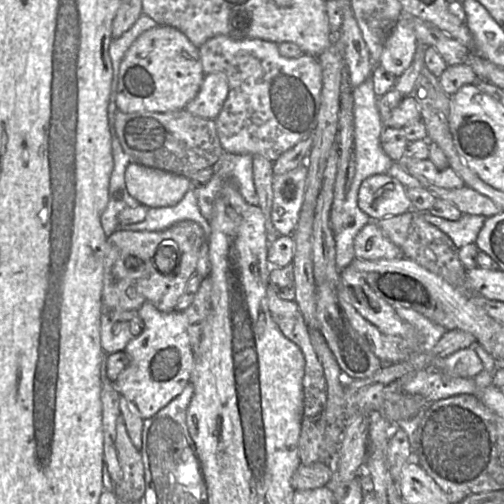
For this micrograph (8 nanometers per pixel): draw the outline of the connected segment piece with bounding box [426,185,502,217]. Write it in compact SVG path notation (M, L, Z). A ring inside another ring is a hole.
M464 185L461 188L446 189L437 186L426 187L435 197L455 205L462 214L493 216L502 210L488 197Z

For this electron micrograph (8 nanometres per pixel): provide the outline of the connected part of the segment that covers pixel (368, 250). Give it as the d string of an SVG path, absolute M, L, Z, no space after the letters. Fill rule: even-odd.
M369 221L357 233L354 239L355 258L364 260L402 258L402 250L391 242L376 224Z

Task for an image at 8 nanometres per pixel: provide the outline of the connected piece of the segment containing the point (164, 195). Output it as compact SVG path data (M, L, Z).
M130 163L125 171L128 193L147 208L176 205L192 187L182 175Z

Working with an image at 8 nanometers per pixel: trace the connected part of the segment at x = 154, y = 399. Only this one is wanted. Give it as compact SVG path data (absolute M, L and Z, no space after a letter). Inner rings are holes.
M150 302L138 310L142 331L126 346L129 363L114 383L121 396L132 402L143 419L154 416L184 390L193 368L188 321L183 311L161 312Z

